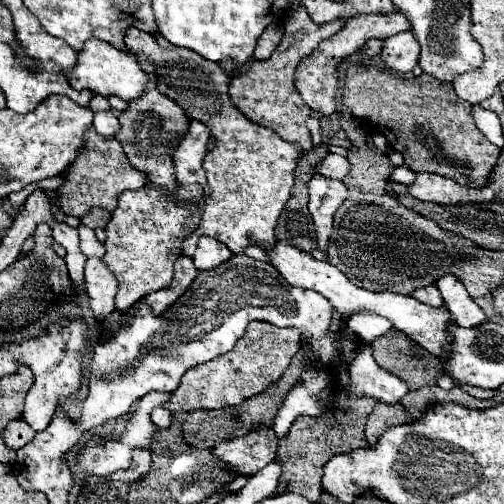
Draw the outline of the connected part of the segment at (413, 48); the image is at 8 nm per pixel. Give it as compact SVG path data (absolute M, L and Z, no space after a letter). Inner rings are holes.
M400 32L384 40L380 58L394 72L410 72L418 64L418 54L420 54L420 46L414 34Z

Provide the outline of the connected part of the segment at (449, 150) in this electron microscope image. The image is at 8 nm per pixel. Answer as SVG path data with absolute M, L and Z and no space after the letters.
M350 66L346 72L346 88L342 92L342 104L350 108L350 112L358 118L368 120L376 132L388 138L388 144L404 156L404 166L414 172L436 172L440 176L454 178L458 184L466 186L484 186L488 182L488 174L498 160L500 148L494 146L474 124L472 104L456 98L450 82L440 82L430 74L422 74L420 78L400 78L394 74L380 72L376 68Z

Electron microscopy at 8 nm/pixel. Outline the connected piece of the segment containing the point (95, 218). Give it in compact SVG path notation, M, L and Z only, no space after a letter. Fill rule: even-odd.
M94 208L94 210L90 210L90 212L82 218L82 222L84 222L88 228L92 228L92 230L96 230L96 228L106 228L106 224L110 222L110 212L108 212L108 210L102 210L102 208Z

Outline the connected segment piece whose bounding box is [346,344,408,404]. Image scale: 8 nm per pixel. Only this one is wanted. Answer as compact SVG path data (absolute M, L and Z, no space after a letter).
M368 344L354 348L354 358L348 362L350 384L346 396L368 396L384 404L396 404L408 392L404 380L396 378L390 372L384 372L372 358Z

